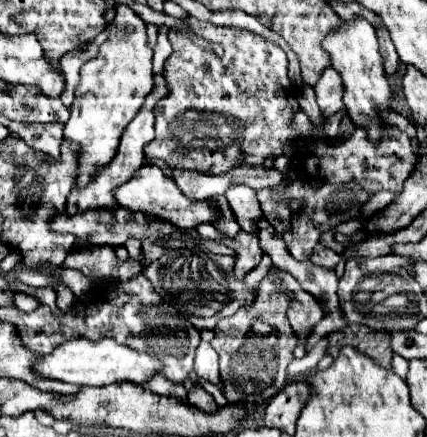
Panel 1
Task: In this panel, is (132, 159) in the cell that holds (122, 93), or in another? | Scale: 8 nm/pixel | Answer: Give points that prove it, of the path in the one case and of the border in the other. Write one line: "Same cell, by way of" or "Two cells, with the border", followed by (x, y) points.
Two cells, with the border (106, 168), (108, 163), (116, 156), (124, 129), (133, 119), (133, 116), (136, 116), (140, 107), (144, 104), (145, 98), (150, 93)

